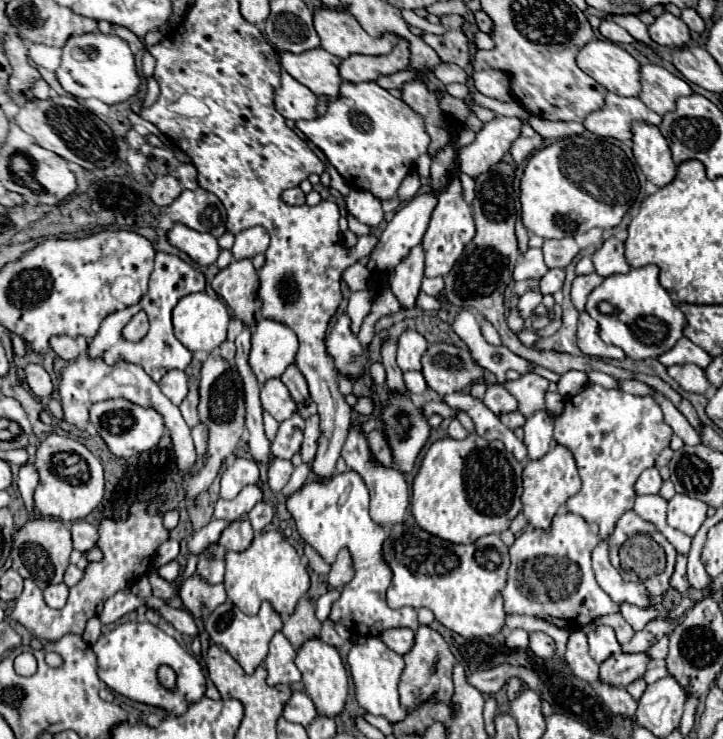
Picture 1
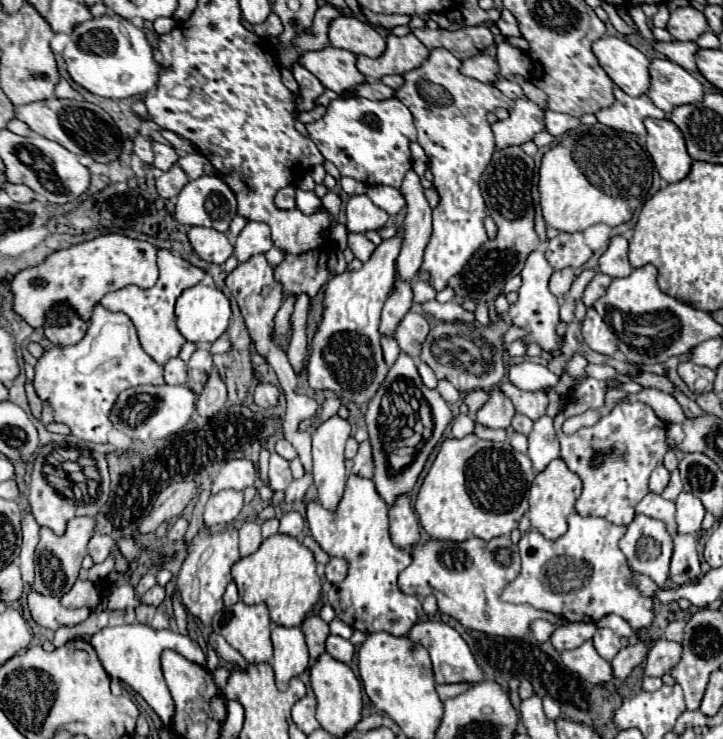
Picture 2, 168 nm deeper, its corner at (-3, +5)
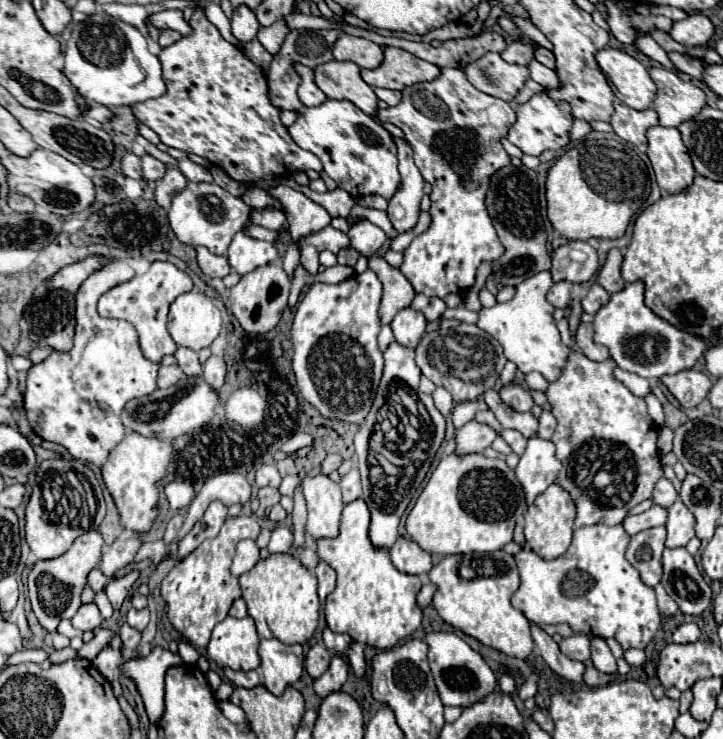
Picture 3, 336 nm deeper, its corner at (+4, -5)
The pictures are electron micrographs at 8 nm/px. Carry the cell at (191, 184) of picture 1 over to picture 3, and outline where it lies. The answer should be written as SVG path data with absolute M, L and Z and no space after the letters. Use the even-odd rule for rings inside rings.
M187 159L179 161L179 169L181 169L181 173L183 173L189 181L195 181L195 183L201 183L201 181L213 183L213 177L211 177L209 169L205 169L205 167L201 167L201 165L195 165L195 163L187 161Z

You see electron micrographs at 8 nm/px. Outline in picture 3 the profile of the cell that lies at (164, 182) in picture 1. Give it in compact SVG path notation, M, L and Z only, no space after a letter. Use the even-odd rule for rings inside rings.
M167 169L165 177L157 181L155 187L155 201L159 203L159 207L169 209L171 207L171 199L183 191L187 185L187 179L183 177L183 173L179 169Z

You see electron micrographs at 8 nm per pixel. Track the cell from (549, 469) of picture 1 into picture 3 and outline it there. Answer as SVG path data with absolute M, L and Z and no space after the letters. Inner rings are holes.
M553 483L551 487L547 487L547 491L543 491L543 495L539 495L535 499L535 503L525 513L527 545L543 559L553 559L553 557L563 555L567 551L567 547L571 545L573 519L575 519L575 503L573 503L571 495L567 495L567 491L563 491L563 487Z

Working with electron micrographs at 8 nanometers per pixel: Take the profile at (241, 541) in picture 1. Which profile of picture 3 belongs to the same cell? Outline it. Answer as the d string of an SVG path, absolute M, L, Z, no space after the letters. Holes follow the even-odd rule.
M243 539L237 543L237 551L233 557L233 565L231 565L231 573L235 577L247 573L255 563L259 561L259 547L255 545L253 539Z

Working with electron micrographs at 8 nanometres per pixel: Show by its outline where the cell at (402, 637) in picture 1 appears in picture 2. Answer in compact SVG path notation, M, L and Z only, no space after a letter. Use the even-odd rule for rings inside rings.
M420 621L412 627L408 637L428 649L432 663L434 663L434 675L436 675L438 685L478 683L484 679L484 671L478 667L478 663L472 655L472 649L468 647L468 643L462 639L462 635L454 627L450 627L446 623L438 623L438 621Z

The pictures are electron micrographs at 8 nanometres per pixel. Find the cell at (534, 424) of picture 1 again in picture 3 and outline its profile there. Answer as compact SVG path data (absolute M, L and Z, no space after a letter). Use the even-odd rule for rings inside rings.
M531 437L527 449L515 467L517 479L525 489L527 503L533 503L539 493L543 493L559 473L559 459L555 459L555 445L541 437Z

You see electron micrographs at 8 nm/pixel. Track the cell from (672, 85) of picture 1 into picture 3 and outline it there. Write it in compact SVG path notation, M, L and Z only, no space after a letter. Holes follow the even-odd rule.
M651 67L649 75L657 85L653 109L659 115L659 125L677 127L679 123L693 119L705 107L705 93L699 87L681 81L673 71Z

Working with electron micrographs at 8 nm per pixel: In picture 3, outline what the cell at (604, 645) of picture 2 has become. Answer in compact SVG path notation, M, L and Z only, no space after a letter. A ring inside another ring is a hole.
M591 637L591 661L603 673L617 671L615 657L611 655L611 649L603 637Z

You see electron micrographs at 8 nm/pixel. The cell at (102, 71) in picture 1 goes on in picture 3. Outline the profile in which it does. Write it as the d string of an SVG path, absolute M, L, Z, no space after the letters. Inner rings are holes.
M99 13L73 25L73 35L65 49L63 73L79 95L105 107L135 105L147 99L157 99L163 91L167 91L161 75L161 63L147 49L147 39L135 27Z

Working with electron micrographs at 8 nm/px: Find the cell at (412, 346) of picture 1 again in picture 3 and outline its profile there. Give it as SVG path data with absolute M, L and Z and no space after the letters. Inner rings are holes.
M407 307L395 315L395 319L391 321L391 329L393 329L393 337L399 345L415 349L419 339L425 333L425 317L417 311L413 311L411 307Z

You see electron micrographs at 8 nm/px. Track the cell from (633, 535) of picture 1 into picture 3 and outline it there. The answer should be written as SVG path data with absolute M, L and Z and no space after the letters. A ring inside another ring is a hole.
M665 527L639 531L631 537L627 547L627 561L639 571L647 587L657 587L661 581L661 553L665 549Z

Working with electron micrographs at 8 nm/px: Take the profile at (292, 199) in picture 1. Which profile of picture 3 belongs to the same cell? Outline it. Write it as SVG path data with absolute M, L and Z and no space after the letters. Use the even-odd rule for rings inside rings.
M269 207L269 209L255 209L251 215L251 221L257 225L263 225L265 229L273 229L277 231L279 227L285 225L285 215L283 211L279 211L277 207Z

